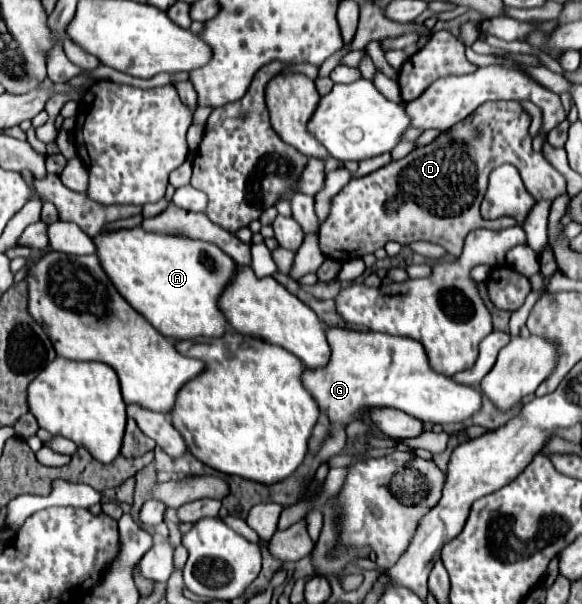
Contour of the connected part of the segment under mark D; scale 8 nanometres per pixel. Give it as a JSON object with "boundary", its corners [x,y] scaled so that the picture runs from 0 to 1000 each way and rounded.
{"boundary":[[[833,169],[792,205],[782,205],[734,242],[713,245],[692,265],[665,272],[641,288],[603,295],[600,305],[569,328],[565,358],[552,371],[552,417],[562,427],[593,434],[641,421],[668,397],[703,404],[730,397],[761,407],[775,424],[789,424],[799,391],[816,377],[875,377],[885,364],[830,364],[823,338],[837,315],[847,278],[881,272],[909,321],[926,331],[950,331],[971,318],[971,295],[912,245],[912,192],[892,169]]]}

